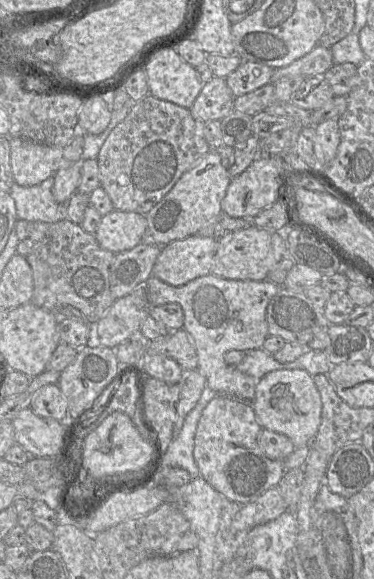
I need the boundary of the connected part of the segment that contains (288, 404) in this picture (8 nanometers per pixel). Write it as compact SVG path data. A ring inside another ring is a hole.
M303 369L271 371L256 381L253 409L263 429L286 435L295 449L310 445L321 423L322 401L313 376Z

